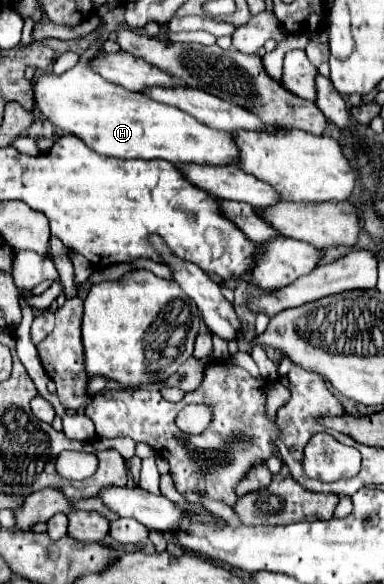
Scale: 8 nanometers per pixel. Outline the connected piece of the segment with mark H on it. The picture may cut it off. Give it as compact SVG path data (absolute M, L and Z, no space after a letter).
M100 40L93 42L90 47L82 52L80 61L66 71L64 75L44 75L34 85L34 99L40 109L48 117L50 123L60 127L62 131L80 137L90 149L94 149L100 155L118 157L118 159L164 159L174 165L184 163L196 163L196 165L236 165L240 159L240 151L234 143L234 135L228 131L212 129L192 115L172 107L158 103L150 99L144 93L132 93L120 85L112 85L106 79L102 79L98 73L94 73L89 67L90 57L96 55L102 45Z

